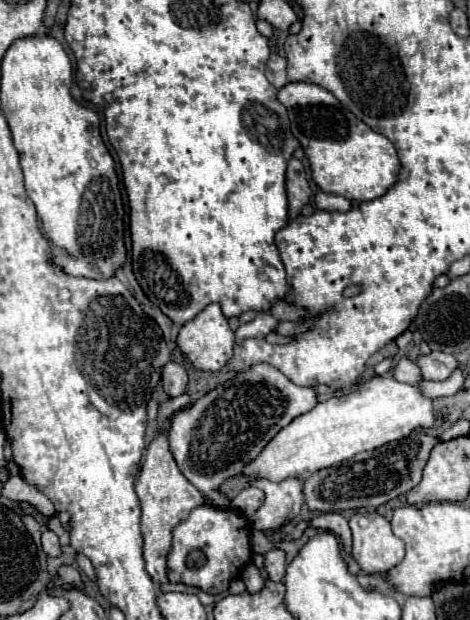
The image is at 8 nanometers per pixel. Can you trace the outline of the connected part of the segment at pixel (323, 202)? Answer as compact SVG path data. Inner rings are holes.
M319 191L315 195L315 205L317 205L317 209L323 209L323 211L349 211L351 209L349 199L331 195L331 193L323 193L323 191Z

